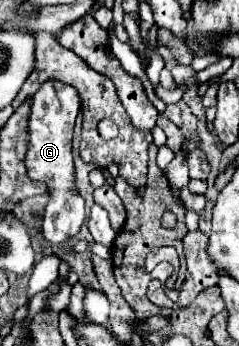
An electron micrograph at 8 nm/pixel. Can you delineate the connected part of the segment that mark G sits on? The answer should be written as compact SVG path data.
M45 82L33 96L31 118L29 118L29 150L25 158L27 176L31 180L43 180L49 186L49 204L43 218L43 236L51 244L63 246L73 238L85 218L85 200L75 190L75 170L71 156L73 126L79 114L79 94L75 88L63 82Z

